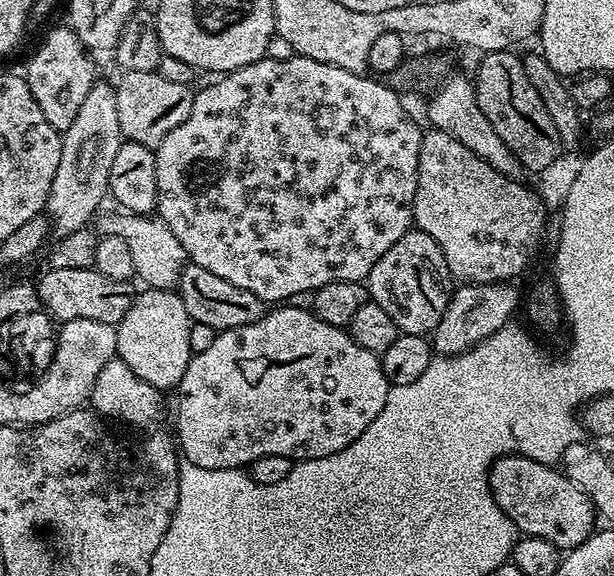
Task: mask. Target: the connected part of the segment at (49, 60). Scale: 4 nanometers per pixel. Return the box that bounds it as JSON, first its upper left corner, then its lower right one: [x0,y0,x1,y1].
[26,26,94,133]

